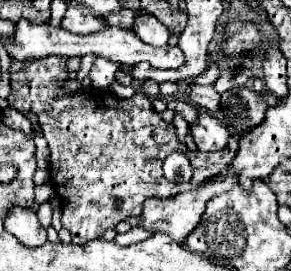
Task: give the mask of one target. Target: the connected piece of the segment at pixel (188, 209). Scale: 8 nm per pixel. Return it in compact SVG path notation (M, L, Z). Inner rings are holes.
M230 174L230 176L218 176L214 178L210 184L206 186L198 186L194 190L188 190L188 192L180 192L172 198L148 198L144 202L144 210L142 210L142 228L146 230L154 230L154 232L166 232L168 236L172 236L174 242L184 242L184 238L198 226L200 222L200 216L204 214L206 210L206 202L216 194L216 192L224 192L224 190L230 190L234 184L238 182L238 174Z

